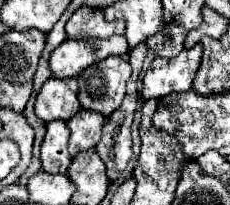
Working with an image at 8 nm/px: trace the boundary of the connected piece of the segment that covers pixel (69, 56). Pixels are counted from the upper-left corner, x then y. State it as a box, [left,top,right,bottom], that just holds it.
[49,36,127,78]

